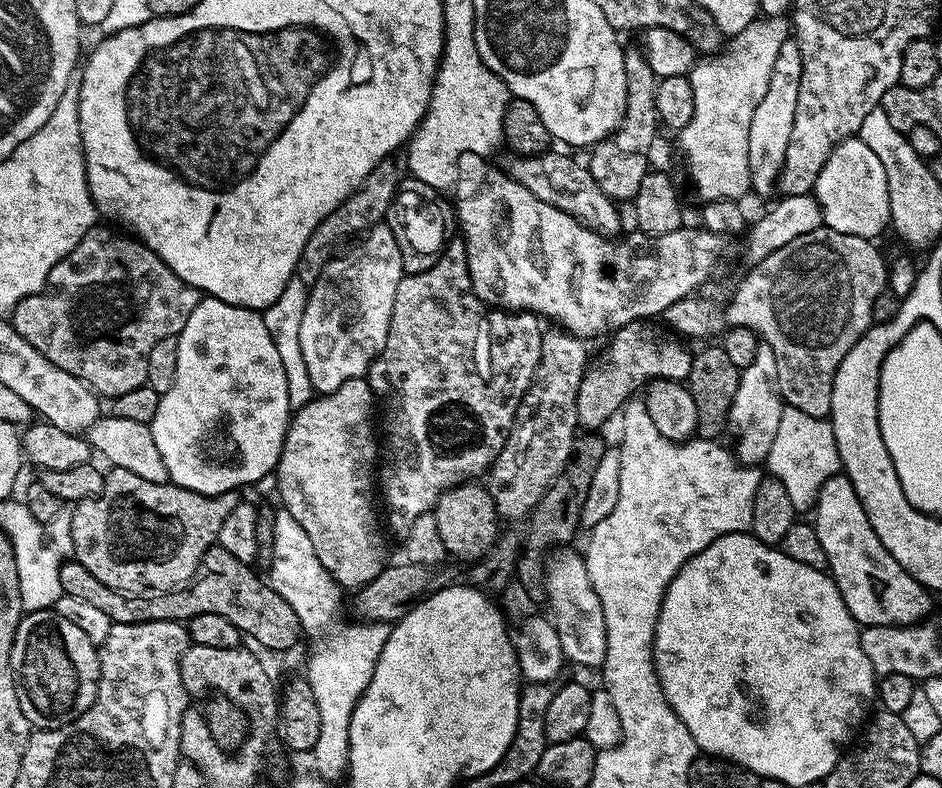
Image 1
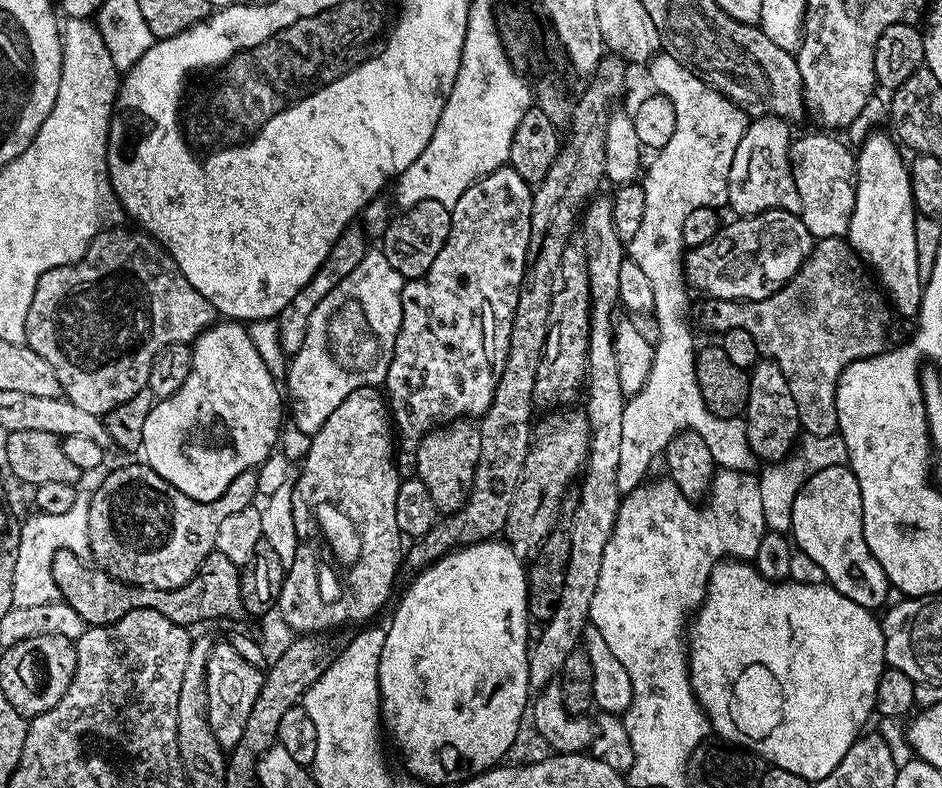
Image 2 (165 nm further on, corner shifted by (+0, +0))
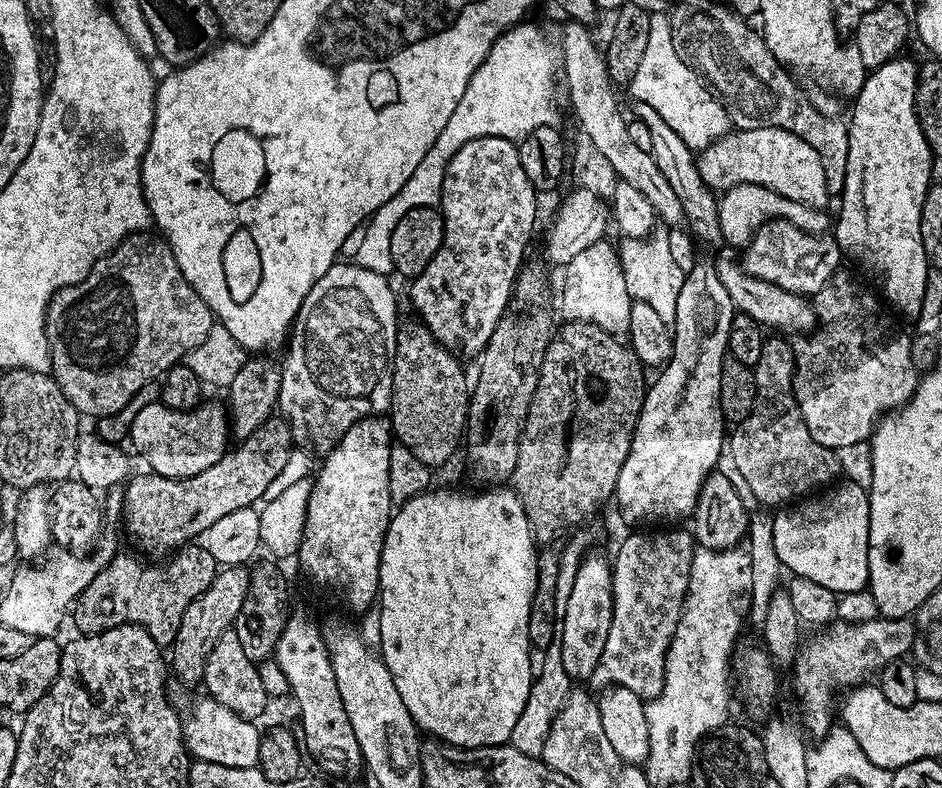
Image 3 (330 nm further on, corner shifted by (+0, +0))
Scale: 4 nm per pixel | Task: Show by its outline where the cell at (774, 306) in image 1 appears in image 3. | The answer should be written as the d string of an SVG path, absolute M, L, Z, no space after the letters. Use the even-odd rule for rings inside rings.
M837 272L826 282L826 286L822 286L822 290L811 297L810 303L818 323L811 334L791 341L792 352L796 355L792 385L798 410L806 422L806 430L810 430L810 438L833 450L867 441L875 433L880 417L901 408L914 394L918 383L918 373L910 358L913 337L904 333L880 309L881 301L871 287L863 288L858 281L851 280L846 272Z

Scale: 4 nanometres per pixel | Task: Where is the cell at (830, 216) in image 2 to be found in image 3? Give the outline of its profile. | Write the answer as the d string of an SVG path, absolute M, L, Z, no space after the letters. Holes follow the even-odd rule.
M748 126L745 132L729 131L727 136L699 153L698 167L702 182L716 194L723 194L739 184L757 184L811 208L829 207L826 170L822 170L818 150L814 150L810 142L781 128Z

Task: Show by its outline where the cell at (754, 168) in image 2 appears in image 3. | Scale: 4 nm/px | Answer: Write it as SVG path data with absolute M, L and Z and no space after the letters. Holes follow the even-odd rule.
M739 184L734 186L723 193L718 200L718 222L722 226L723 243L725 245L733 244L736 250L743 249L745 244L752 241L752 235L762 225L771 220L785 220L794 226L798 226L798 230L806 230L817 234L827 233L830 228L828 214L827 211L811 208L802 202L794 202L790 198L782 198L782 194L757 184Z

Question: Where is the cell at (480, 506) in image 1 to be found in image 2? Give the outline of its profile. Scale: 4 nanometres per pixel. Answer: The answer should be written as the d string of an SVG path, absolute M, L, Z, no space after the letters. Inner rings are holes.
M456 418L426 432L415 448L415 475L426 482L426 490L430 490L430 498L434 498L437 513L457 512L468 501L468 495L472 492L478 454L482 450L479 427L471 419Z

